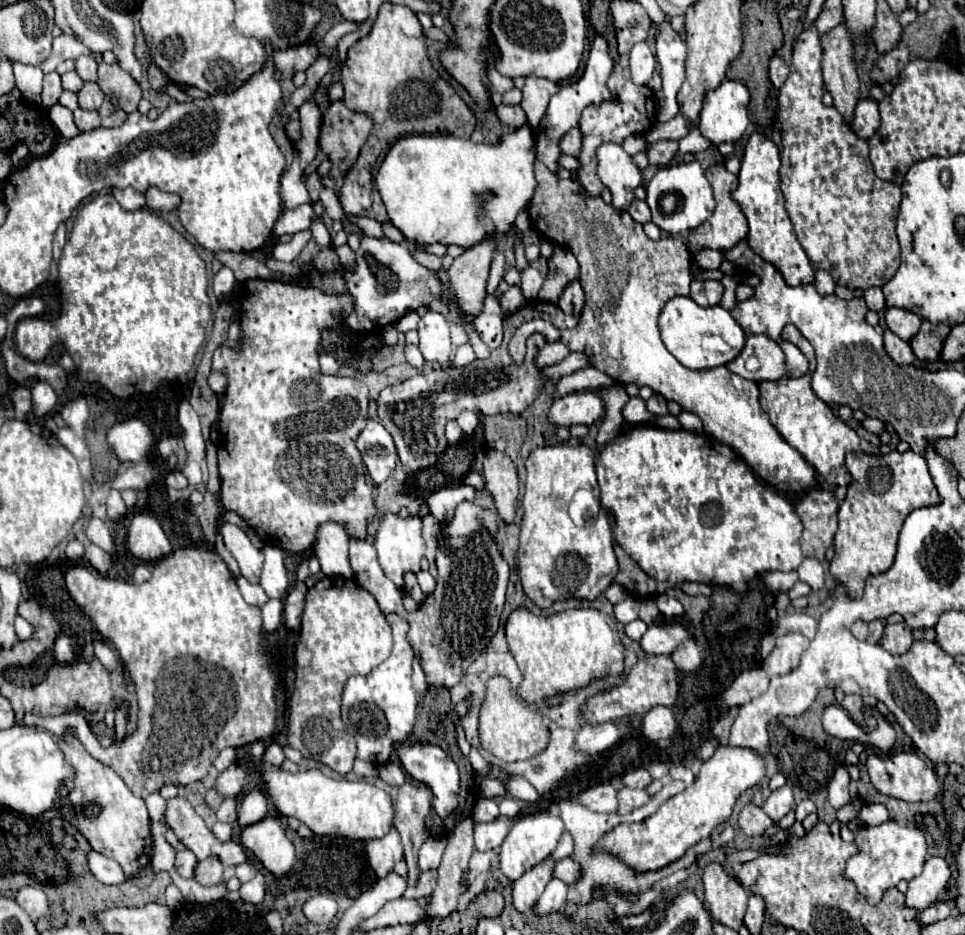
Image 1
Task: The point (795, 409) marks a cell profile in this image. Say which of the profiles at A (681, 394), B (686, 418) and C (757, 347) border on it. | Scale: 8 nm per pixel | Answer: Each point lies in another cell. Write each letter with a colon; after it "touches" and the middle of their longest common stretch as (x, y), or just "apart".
A: touches (783, 437)
B: apart
C: touches (771, 380)

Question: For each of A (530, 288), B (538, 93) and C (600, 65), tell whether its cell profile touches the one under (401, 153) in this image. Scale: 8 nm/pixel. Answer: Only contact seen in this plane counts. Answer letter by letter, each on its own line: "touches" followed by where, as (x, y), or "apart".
A: apart
B: touches (531, 125)
C: touches (535, 144)

